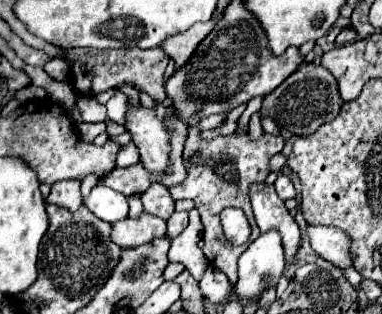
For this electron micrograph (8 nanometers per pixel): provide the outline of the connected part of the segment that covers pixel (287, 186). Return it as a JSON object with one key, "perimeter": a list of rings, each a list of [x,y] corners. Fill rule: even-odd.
{"perimeter":[[[280,173],[280,177],[276,179],[274,187],[276,187],[276,193],[278,193],[278,197],[282,201],[296,197],[296,189],[294,189],[294,185],[292,185],[292,181],[290,181],[290,177],[286,173]]]}

